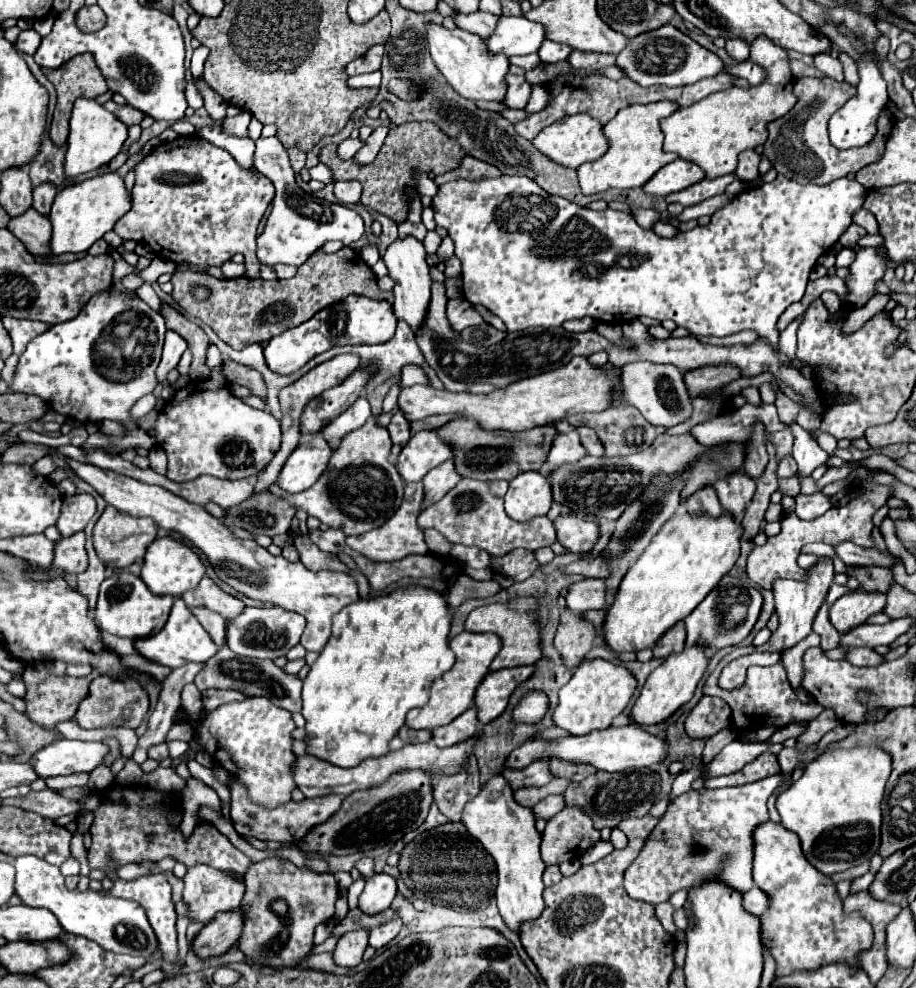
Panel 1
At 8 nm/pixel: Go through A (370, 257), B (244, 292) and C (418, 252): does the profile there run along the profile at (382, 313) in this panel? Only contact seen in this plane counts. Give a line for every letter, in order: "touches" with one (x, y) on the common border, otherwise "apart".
A: apart
B: touches (326, 307)
C: touches (393, 312)

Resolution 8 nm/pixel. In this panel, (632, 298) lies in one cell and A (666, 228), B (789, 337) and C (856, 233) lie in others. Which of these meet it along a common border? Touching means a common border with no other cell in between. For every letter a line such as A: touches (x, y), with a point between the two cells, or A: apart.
A: touches (662, 235)
B: touches (780, 347)
C: touches (843, 232)

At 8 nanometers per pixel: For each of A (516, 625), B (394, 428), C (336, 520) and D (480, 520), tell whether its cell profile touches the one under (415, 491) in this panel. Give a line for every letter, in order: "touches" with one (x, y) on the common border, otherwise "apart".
A: apart
B: apart
C: touches (387, 520)
D: touches (417, 522)

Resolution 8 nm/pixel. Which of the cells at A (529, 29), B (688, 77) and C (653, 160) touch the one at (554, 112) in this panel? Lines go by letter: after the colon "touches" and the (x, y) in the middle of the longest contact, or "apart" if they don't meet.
A: apart
B: touches (668, 85)
C: touches (642, 103)

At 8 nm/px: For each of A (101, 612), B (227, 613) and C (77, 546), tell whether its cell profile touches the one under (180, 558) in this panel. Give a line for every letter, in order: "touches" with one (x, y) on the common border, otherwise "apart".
A: touches (152, 591)
B: touches (193, 588)
C: apart

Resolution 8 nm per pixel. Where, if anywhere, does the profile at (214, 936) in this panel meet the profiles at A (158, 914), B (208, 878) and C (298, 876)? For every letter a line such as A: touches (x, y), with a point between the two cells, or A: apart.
A: apart
B: touches (222, 911)
C: touches (243, 922)

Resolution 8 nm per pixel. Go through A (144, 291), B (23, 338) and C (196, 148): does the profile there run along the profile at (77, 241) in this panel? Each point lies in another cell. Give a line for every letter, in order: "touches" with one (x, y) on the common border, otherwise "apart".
A: apart
B: apart
C: touches (125, 213)

